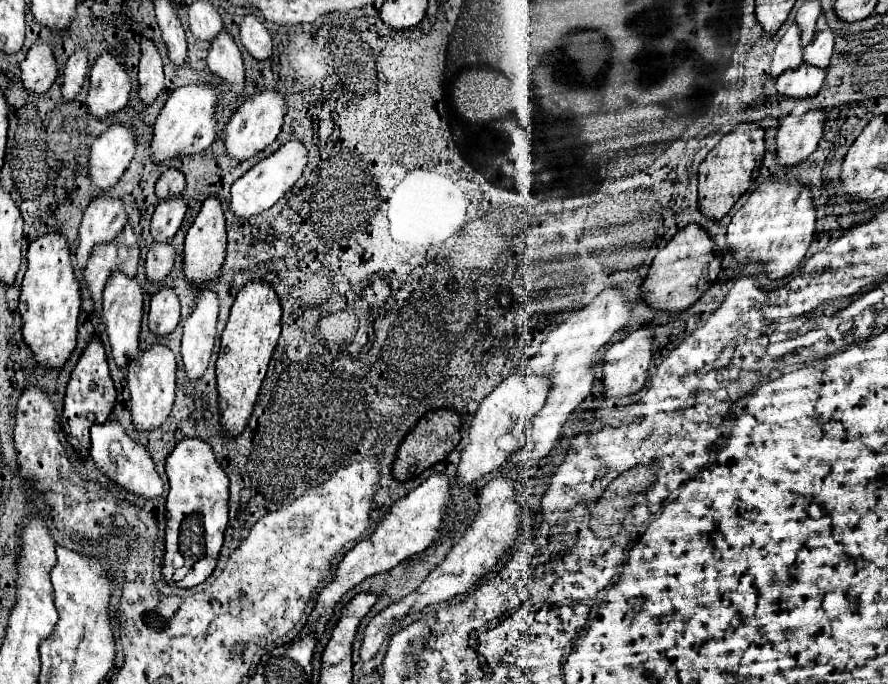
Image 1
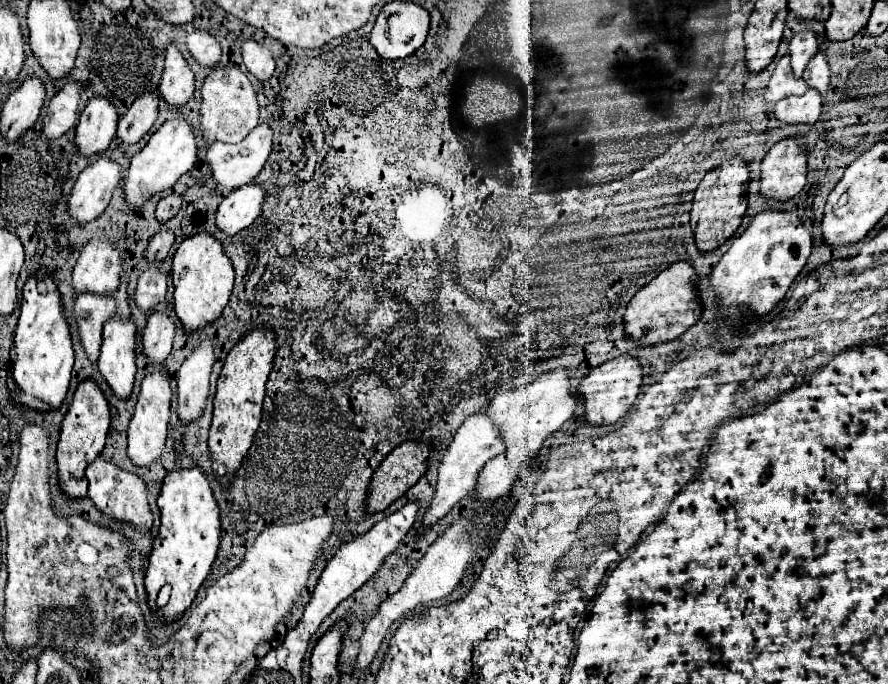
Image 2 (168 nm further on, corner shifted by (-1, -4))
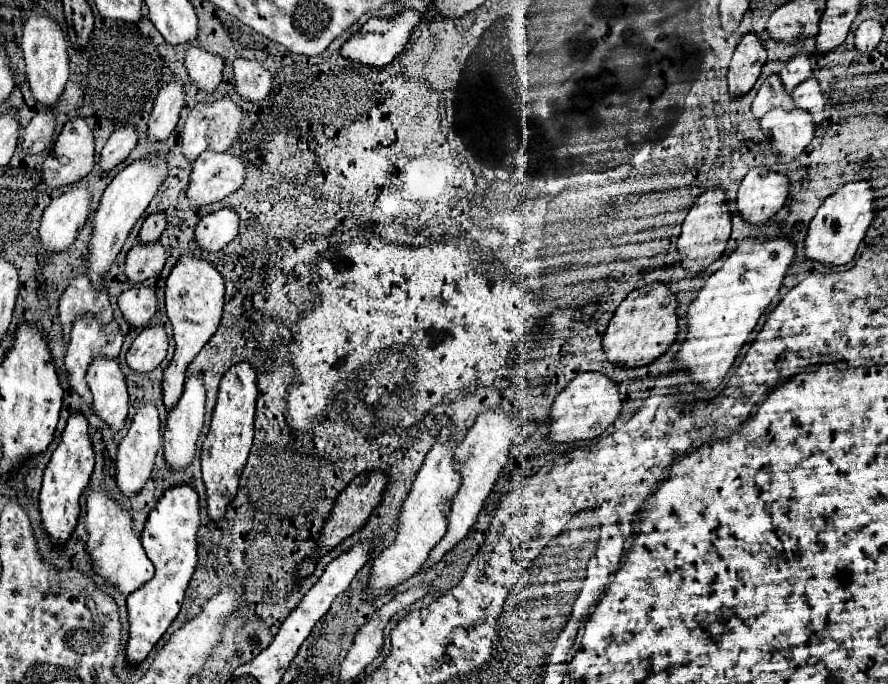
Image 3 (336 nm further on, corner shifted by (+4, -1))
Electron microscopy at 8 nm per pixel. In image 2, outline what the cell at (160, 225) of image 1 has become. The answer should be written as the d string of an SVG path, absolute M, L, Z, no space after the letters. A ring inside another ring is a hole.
M159 231L147 245L145 249L145 259L149 263L159 263L169 255L169 249L175 241L175 235L171 231Z

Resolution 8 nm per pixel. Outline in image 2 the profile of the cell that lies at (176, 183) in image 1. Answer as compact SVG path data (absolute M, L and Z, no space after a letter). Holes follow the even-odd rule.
M173 193L173 195L165 197L165 199L161 199L159 205L157 205L157 211L155 211L157 221L165 223L165 221L169 221L171 217L175 217L177 211L181 209L181 201L183 201L183 199L181 199L181 195L177 195L177 193Z

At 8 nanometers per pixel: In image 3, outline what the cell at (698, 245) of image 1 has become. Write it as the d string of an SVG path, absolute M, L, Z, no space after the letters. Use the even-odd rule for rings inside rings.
M652 282L630 292L630 296L626 296L626 300L614 312L602 338L608 360L622 366L642 366L662 356L678 336L676 306L678 298L664 282Z

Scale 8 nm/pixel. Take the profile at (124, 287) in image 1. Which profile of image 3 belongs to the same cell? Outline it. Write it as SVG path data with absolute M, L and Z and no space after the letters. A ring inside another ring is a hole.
M96 356L88 366L86 380L92 390L96 414L112 430L120 430L128 416L128 390L118 358Z

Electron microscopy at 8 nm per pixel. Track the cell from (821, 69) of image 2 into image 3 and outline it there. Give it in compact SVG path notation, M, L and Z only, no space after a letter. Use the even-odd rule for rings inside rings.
M812 76L810 80L804 80L802 84L798 84L792 92L794 96L794 102L798 108L806 108L812 116L814 116L814 122L820 124L824 120L824 94L820 90L820 82Z

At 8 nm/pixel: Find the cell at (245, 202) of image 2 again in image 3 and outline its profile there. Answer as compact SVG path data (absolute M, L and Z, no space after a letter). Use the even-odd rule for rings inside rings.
M224 206L206 214L196 226L196 240L202 250L222 250L238 234L238 212L232 206Z

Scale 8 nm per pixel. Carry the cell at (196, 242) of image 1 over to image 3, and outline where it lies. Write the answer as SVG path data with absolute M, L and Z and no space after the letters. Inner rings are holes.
M182 254L178 264L170 270L166 278L166 312L172 322L174 340L176 340L176 354L168 370L164 372L164 380L162 380L164 404L168 410L178 402L178 396L182 394L186 366L194 360L194 356L202 350L202 346L218 330L222 308L224 308L224 290L226 286L224 286L222 274L214 268L214 264L206 262L202 256Z

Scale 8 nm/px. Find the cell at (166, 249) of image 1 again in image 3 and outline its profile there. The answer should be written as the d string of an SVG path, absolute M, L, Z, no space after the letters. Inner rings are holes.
M136 286L118 296L118 306L132 326L146 326L156 312L156 292L152 286Z

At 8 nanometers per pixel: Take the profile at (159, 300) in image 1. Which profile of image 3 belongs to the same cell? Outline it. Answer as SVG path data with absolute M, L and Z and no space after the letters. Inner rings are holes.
M146 326L132 342L126 362L128 366L138 372L150 372L154 370L168 352L168 336L162 326Z

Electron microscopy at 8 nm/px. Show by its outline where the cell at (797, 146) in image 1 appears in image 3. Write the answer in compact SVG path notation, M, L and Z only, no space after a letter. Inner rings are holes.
M756 166L744 176L738 188L738 212L752 224L764 224L784 206L788 190L790 178L786 174L768 172L766 166Z

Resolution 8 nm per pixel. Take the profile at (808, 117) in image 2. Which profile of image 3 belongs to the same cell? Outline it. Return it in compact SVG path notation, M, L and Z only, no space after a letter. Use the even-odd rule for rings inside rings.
M772 108L762 116L760 126L764 134L772 138L772 150L780 156L780 162L790 162L804 152L814 138L816 128L810 112L802 108Z

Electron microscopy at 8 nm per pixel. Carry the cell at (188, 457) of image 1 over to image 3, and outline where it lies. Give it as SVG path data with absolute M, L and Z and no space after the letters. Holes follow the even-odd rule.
M190 484L168 488L156 502L142 532L142 546L152 560L156 574L144 586L128 596L128 622L130 640L126 656L130 664L142 662L156 642L164 636L172 620L178 616L184 592L198 564L198 530L200 530L200 504L198 492Z

